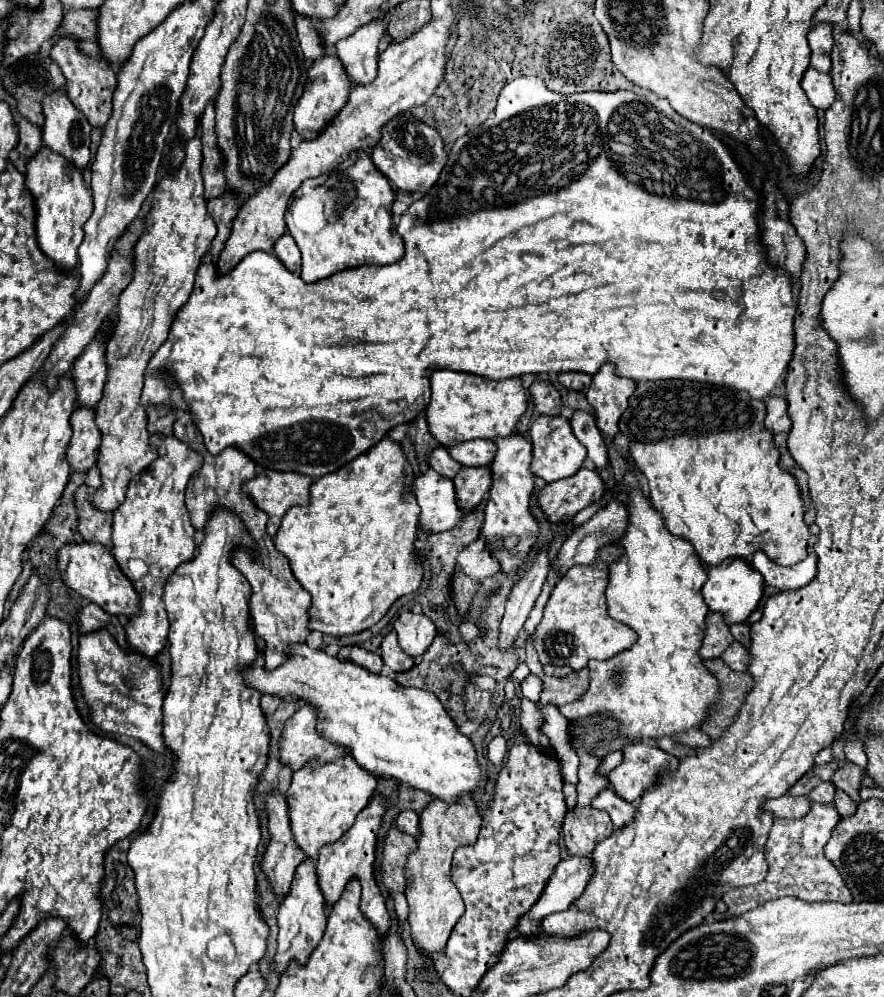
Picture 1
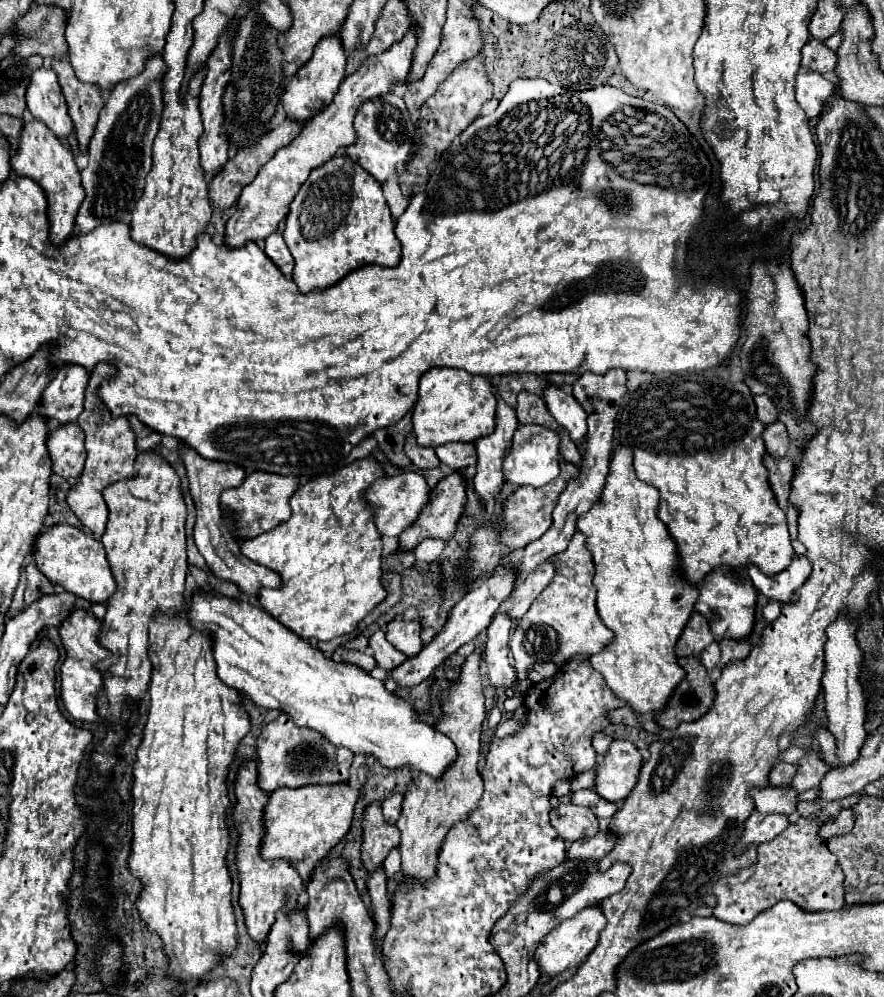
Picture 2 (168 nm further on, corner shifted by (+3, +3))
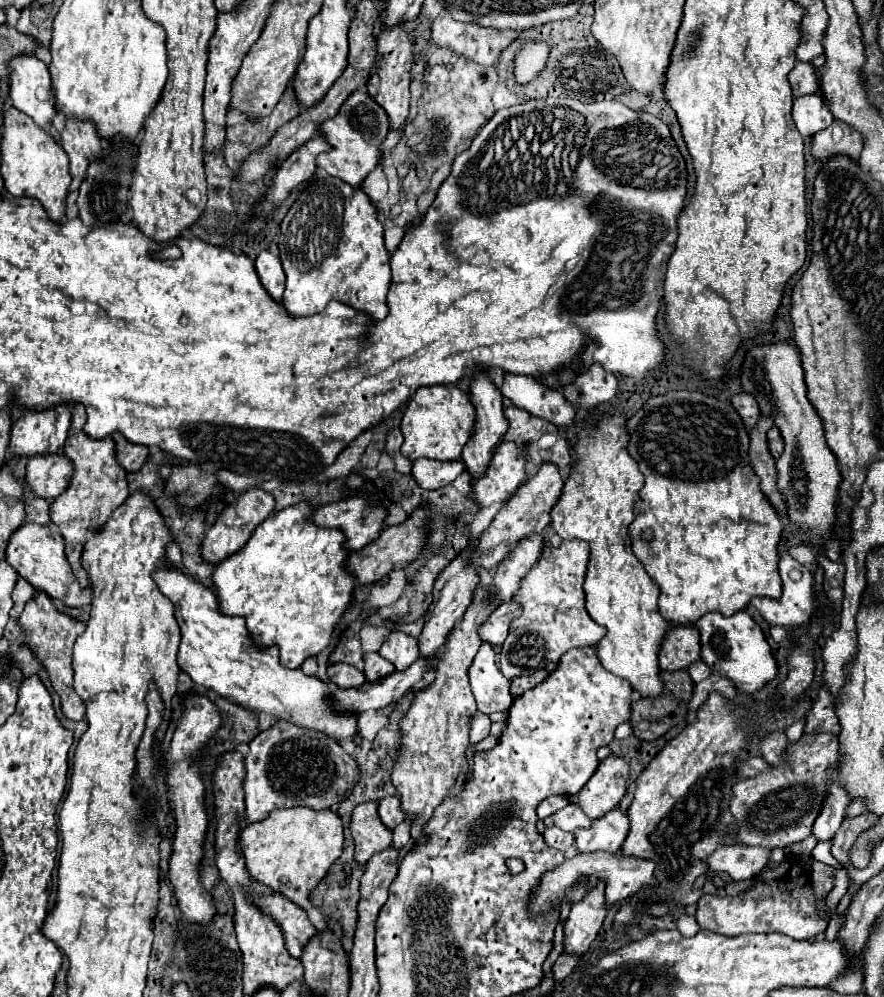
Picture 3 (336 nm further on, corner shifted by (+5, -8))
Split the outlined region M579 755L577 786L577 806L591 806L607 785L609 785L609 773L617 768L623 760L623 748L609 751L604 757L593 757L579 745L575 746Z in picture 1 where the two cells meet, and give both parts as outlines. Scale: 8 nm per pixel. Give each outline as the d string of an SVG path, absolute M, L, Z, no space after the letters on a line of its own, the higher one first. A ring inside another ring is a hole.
M579 745L575 746L576 754L579 755L580 763L578 767L578 784L577 786L577 806L591 806L596 798L608 783L598 777L598 766L601 758L593 757Z
M623 748L609 751L608 754L601 758L600 766L598 766L598 777L604 779L606 783L610 783L609 773L617 768L623 760Z

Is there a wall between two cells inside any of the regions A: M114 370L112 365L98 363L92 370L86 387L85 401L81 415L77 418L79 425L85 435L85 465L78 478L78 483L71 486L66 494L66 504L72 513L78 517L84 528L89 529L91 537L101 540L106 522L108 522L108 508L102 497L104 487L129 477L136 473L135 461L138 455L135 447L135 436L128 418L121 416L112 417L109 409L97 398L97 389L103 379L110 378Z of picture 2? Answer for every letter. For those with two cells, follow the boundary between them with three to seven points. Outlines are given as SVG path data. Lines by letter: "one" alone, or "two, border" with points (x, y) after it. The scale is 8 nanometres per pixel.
A: one

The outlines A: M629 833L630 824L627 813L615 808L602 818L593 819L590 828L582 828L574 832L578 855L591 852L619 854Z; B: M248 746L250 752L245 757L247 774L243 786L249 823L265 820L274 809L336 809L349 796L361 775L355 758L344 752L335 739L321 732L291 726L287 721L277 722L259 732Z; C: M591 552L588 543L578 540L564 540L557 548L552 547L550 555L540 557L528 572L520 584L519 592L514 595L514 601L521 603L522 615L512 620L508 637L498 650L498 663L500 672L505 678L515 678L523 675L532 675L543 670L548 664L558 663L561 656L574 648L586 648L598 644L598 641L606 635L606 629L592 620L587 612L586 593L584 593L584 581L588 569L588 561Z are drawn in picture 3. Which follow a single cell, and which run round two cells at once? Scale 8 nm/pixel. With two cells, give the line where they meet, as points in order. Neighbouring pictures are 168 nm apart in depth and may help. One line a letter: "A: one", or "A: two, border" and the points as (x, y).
A: one
B: one
C: one

